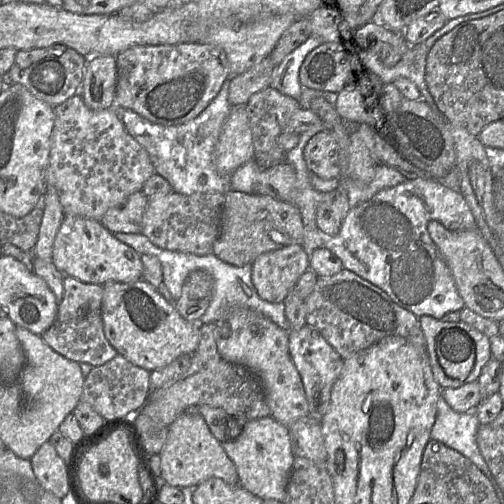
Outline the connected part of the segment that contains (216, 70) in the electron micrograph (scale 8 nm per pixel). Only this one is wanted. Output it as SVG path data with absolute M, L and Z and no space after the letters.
M213 44L135 45L117 55L115 105L161 125L179 125L197 117L228 78L225 51Z

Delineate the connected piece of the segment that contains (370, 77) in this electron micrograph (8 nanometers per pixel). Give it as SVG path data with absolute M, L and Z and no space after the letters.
M364 69L334 97L334 107L344 121L365 123L384 132L385 112L382 109L384 83L373 72Z

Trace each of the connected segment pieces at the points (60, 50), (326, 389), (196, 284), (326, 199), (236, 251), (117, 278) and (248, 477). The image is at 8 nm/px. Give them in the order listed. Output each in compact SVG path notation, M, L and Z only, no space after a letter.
M54 45L17 51L8 79L27 88L36 98L58 106L79 93L88 59L72 48Z
M308 324L299 329L290 329L288 331L289 354L301 376L308 402L309 416L320 422L328 410L331 390L340 376L344 360L320 333Z
M194 270L188 274L183 283L181 296L174 302L183 319L199 323L210 304L213 286L213 277L204 270Z
M336 190L322 194L322 201L316 208L316 226L325 234L336 235L341 228L341 224L350 209L348 196L342 196Z
M232 190L225 193L220 234L213 245L212 253L226 263L242 267L252 264L265 252L291 244L301 245L303 233L301 212L295 204L279 201L267 195Z
M65 214L53 244L52 263L65 276L84 283L135 282L143 278L141 254L119 241L99 221Z
M272 416L259 418L247 421L235 440L221 444L237 469L242 488L259 498L283 502L295 457L289 427Z

